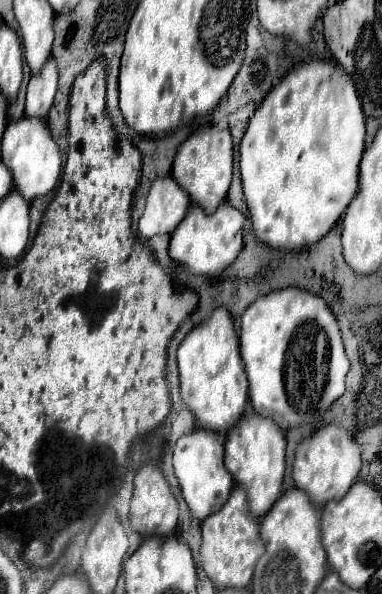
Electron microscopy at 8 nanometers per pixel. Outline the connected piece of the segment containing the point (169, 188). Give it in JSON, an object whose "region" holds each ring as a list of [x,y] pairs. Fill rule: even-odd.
{"region":[[[159,177],[153,181],[145,199],[145,211],[139,219],[141,237],[149,239],[159,233],[171,233],[185,217],[187,207],[189,195],[185,189],[181,189],[171,177]]]}

